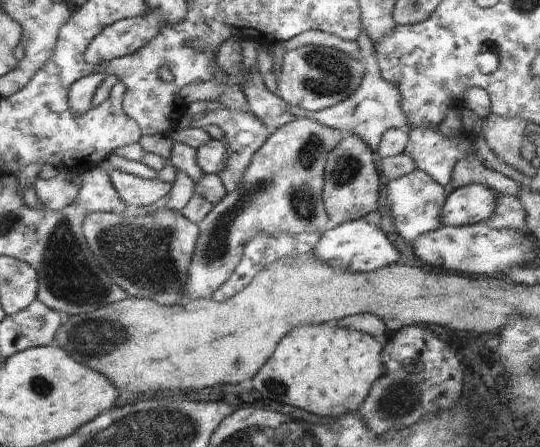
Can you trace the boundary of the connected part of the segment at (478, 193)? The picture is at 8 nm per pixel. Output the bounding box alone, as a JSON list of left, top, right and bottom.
[440,184,497,226]

